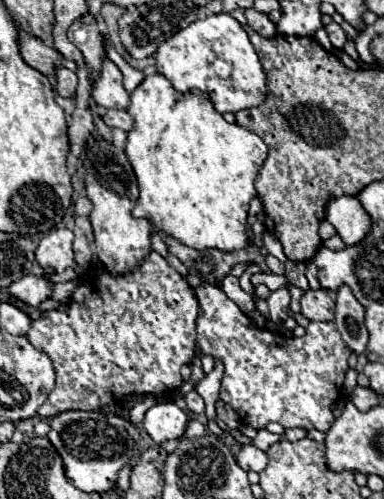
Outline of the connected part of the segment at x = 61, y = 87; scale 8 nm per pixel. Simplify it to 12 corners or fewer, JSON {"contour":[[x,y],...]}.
{"contour":[[57,68],[57,90],[65,98],[75,98],[77,74]]}

